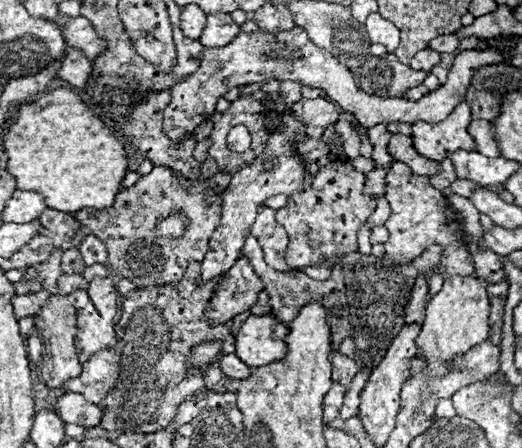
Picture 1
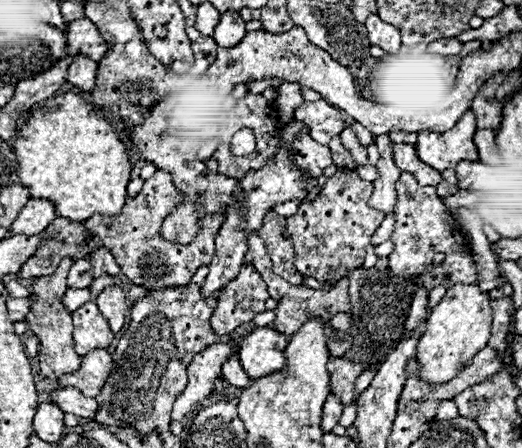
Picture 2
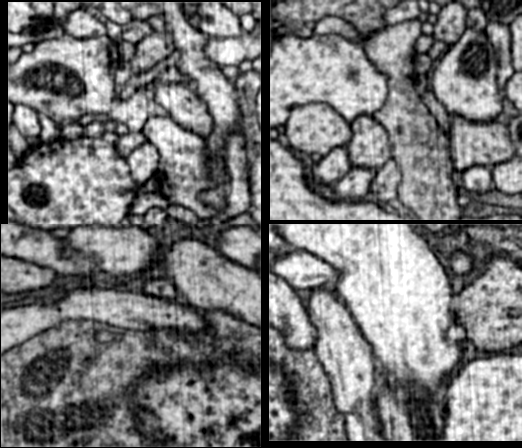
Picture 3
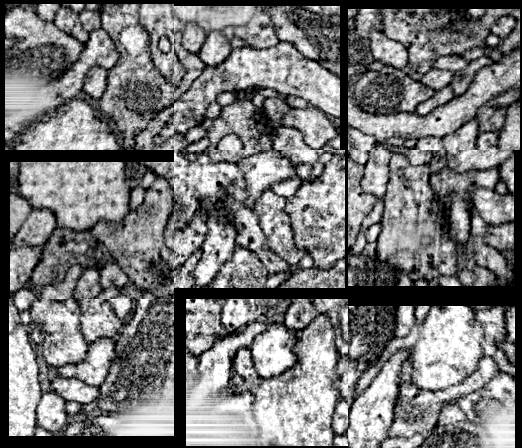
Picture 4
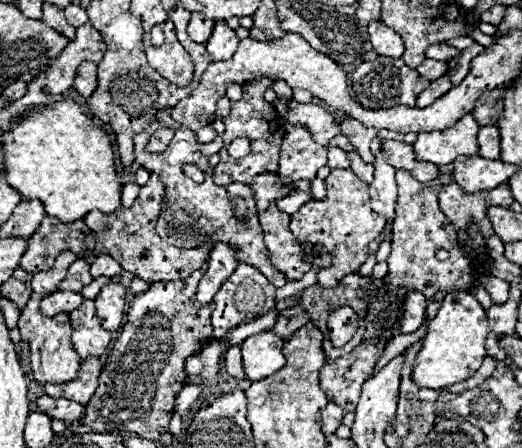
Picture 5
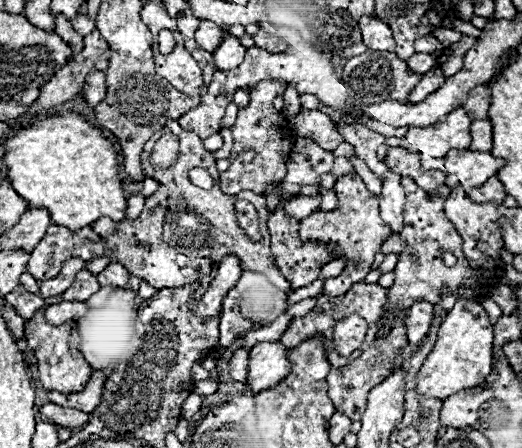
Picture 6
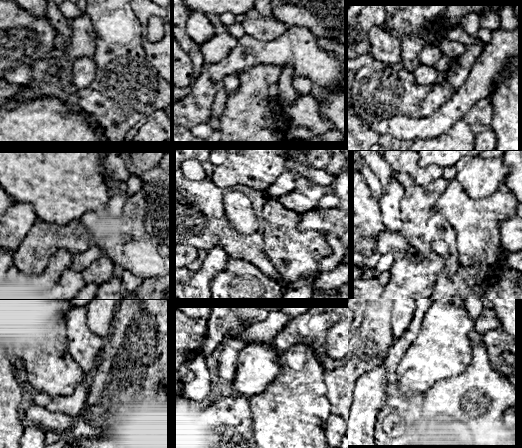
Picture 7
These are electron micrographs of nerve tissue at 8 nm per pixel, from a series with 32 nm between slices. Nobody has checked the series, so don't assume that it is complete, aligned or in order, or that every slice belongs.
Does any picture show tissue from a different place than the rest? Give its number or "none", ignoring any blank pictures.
3

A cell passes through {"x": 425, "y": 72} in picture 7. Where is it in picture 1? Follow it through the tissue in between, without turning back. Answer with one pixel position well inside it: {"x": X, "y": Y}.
{"x": 426, "y": 60}

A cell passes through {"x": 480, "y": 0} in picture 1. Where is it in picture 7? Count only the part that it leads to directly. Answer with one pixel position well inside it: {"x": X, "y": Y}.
{"x": 491, "y": 21}

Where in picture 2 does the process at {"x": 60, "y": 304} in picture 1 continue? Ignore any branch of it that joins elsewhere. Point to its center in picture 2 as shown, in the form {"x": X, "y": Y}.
{"x": 49, "y": 321}

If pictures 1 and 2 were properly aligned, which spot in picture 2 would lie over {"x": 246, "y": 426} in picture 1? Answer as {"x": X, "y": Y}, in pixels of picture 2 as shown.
{"x": 247, "y": 436}

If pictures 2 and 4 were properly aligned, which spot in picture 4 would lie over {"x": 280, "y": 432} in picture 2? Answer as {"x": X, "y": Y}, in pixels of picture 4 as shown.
{"x": 292, "y": 432}

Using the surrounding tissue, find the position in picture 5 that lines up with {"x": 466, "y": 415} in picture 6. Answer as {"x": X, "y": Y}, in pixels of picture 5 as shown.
{"x": 458, "y": 408}

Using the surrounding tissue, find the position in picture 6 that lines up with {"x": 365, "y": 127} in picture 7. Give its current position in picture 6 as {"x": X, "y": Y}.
{"x": 371, "y": 127}

